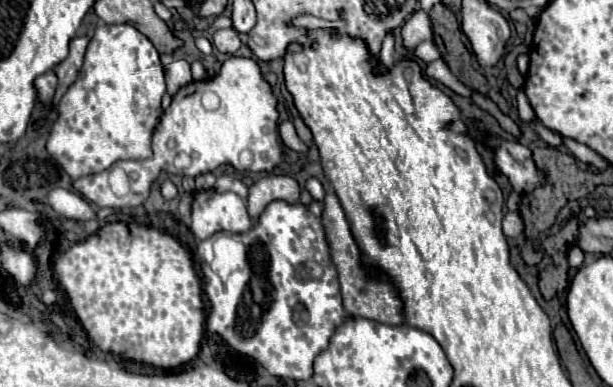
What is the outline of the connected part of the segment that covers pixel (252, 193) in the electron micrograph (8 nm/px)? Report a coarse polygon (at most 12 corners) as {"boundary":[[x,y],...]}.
{"boundary":[[264,176],[248,190],[248,212],[272,200],[298,202],[300,186],[290,176]]}

